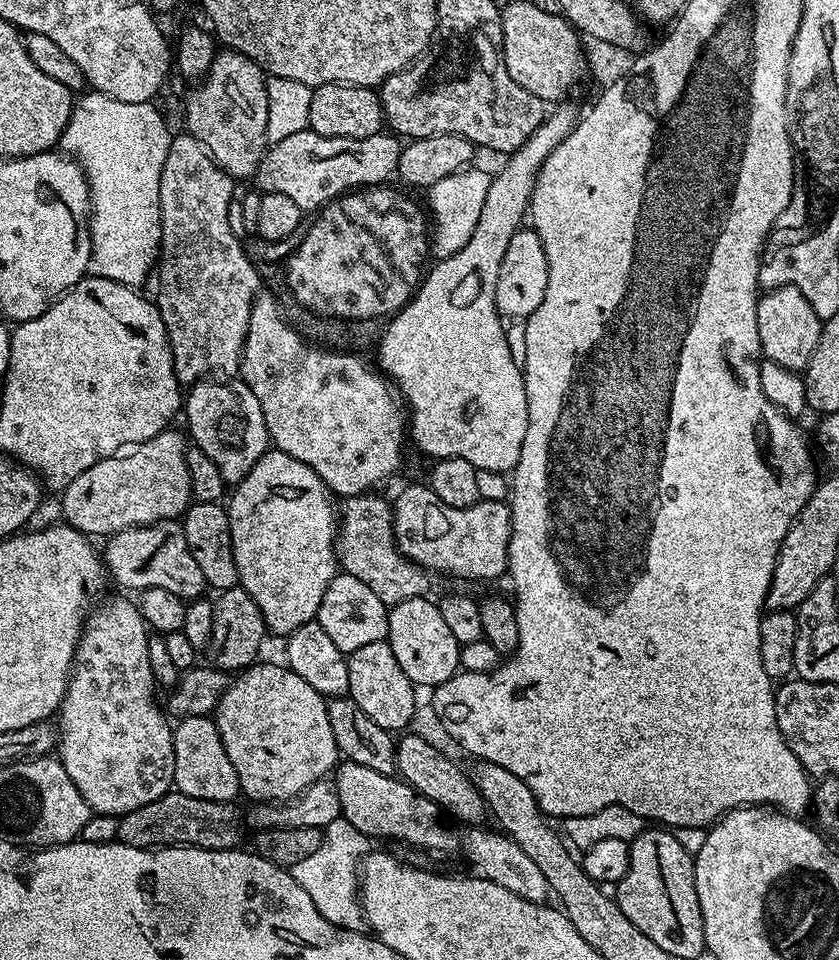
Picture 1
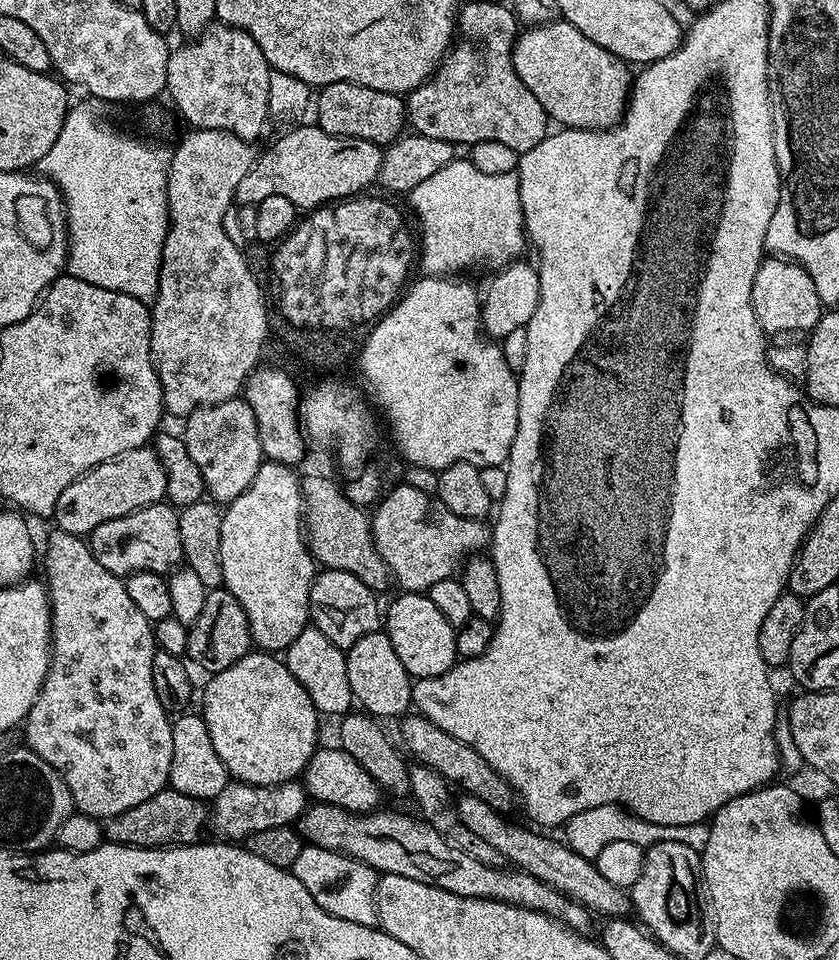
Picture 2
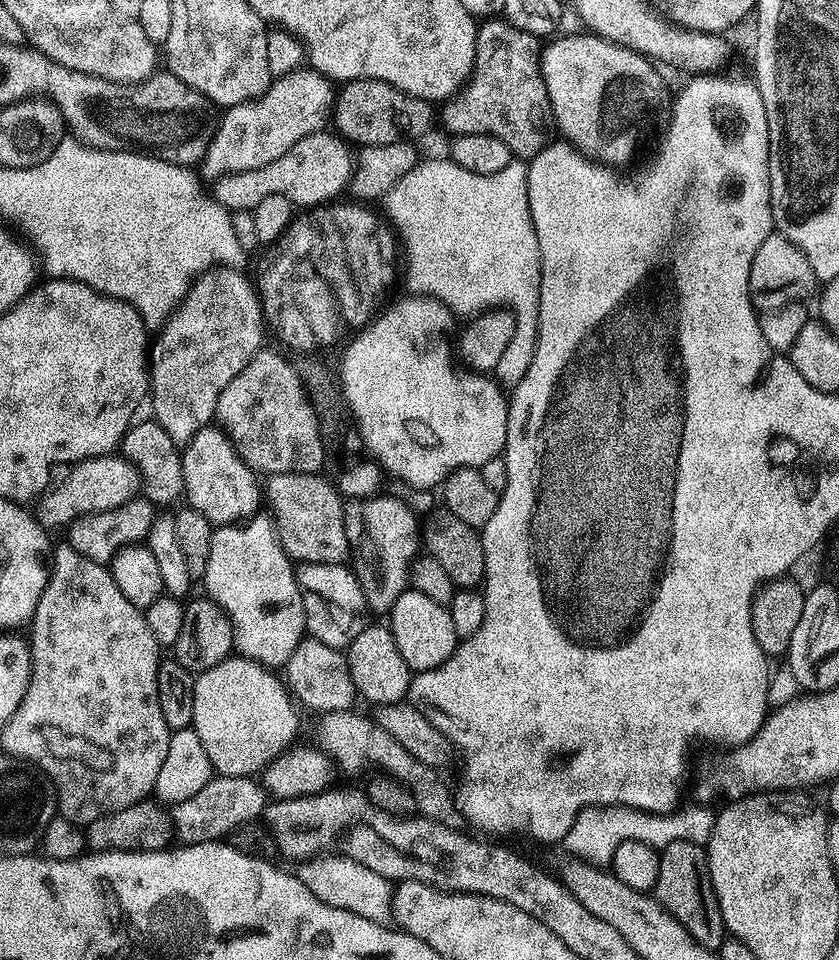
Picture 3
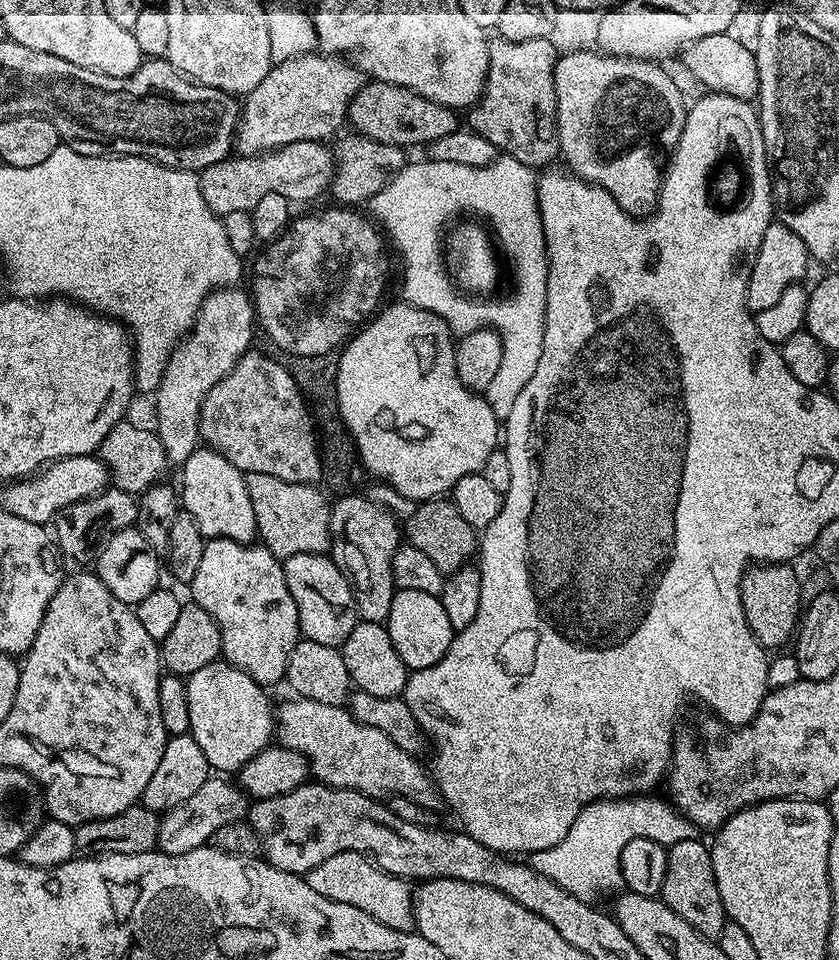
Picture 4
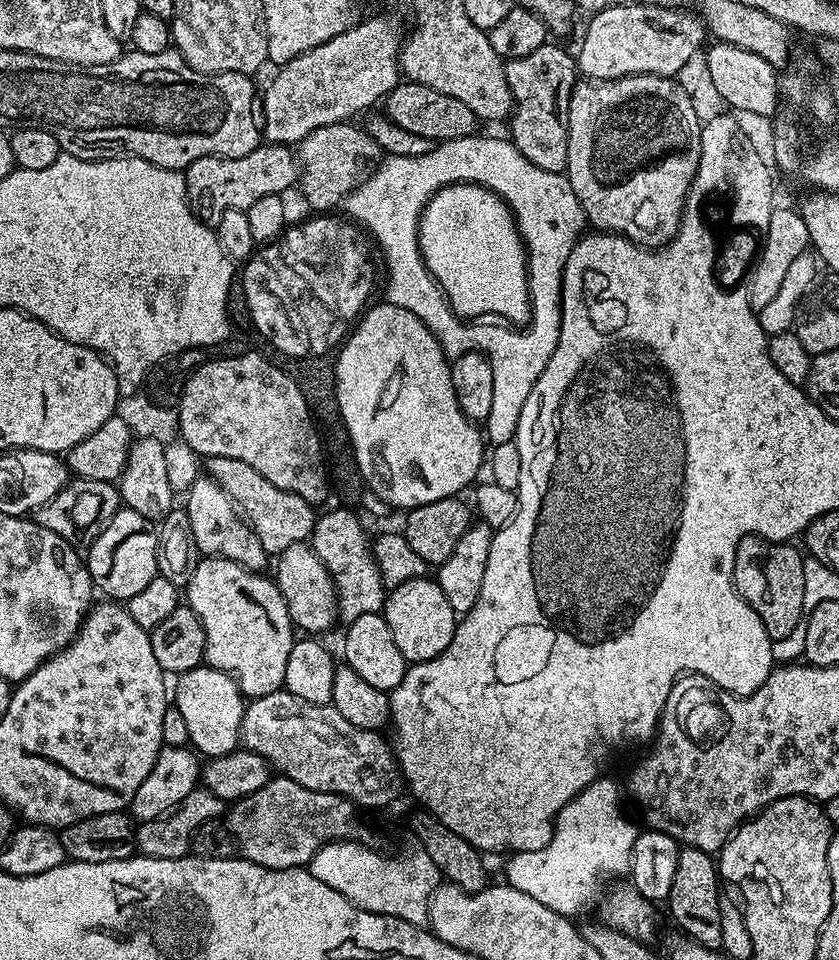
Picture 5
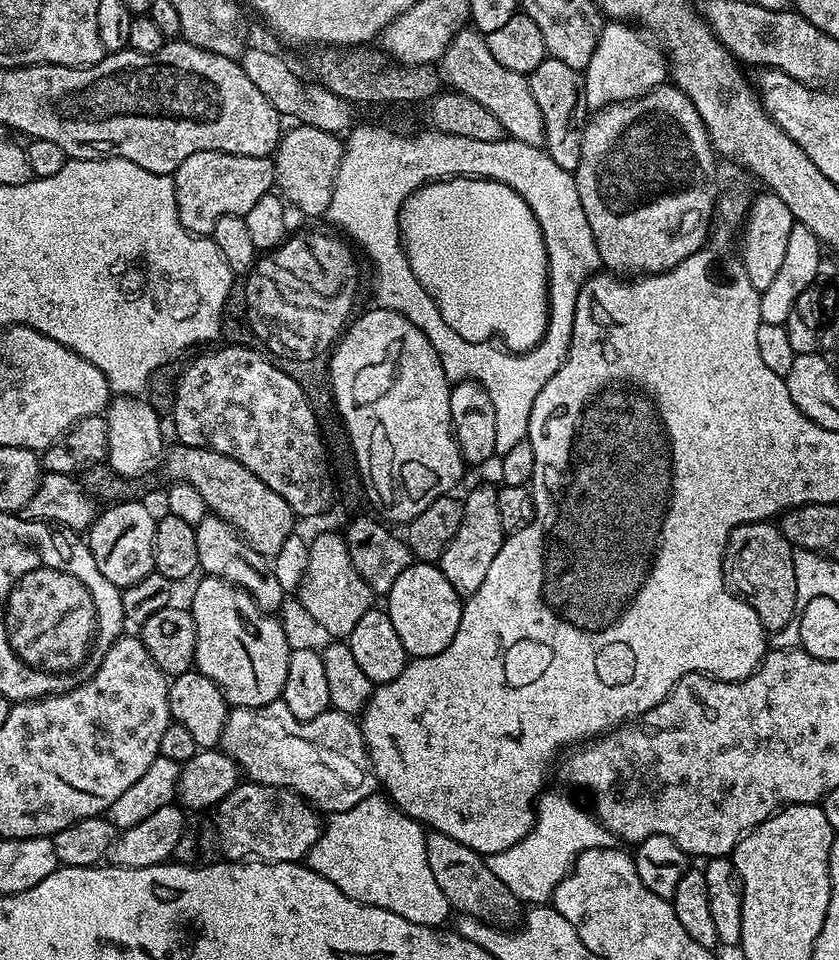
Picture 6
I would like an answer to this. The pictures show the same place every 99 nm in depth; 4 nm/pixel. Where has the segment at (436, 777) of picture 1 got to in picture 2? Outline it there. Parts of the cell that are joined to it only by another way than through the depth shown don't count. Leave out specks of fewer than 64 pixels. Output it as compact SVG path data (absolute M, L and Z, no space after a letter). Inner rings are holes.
M467 794L457 795L456 809L458 818L462 818L464 825L474 830L478 838L494 846L498 850L501 861L507 862L513 869L546 882L568 899L578 901L583 908L597 917L600 915L600 918L624 918L629 915L629 893L623 888L614 886L614 882L602 878L602 874L598 874L595 863L582 858L582 854L568 847L563 839L555 840L552 834L545 834L535 827L523 828L522 825L515 824L514 821L508 820L512 818L505 813L494 810L494 806L482 802L482 798L474 798Z

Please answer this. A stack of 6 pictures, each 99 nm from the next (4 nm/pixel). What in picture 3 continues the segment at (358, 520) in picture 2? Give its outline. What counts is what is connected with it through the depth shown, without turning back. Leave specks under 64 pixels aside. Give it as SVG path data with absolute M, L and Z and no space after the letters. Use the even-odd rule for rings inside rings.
M283 472L277 476L268 476L266 504L272 507L270 514L276 522L276 533L282 550L286 550L286 554L294 562L344 564L349 559L344 521L345 501L327 475Z

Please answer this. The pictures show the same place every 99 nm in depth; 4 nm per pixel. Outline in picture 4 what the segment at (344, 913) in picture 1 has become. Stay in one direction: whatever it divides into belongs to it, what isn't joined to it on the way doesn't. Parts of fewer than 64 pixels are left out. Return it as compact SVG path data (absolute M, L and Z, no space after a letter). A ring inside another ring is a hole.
M334 854L334 858L326 858L326 862L314 866L314 870L307 872L306 879L313 890L318 890L318 894L322 894L322 898L346 902L346 906L358 906L358 910L370 914L370 918L382 922L382 926L390 926L399 932L410 932L415 929L416 923L412 917L413 885L403 876L383 872L362 854Z

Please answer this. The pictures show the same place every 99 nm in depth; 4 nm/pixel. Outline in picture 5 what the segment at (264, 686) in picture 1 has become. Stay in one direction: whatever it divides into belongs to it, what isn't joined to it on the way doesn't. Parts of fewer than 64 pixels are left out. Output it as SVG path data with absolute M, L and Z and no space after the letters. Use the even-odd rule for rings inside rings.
M201 666L179 673L175 680L174 706L186 722L188 744L204 758L235 752L240 744L240 727L246 707L246 697L236 679L217 668Z

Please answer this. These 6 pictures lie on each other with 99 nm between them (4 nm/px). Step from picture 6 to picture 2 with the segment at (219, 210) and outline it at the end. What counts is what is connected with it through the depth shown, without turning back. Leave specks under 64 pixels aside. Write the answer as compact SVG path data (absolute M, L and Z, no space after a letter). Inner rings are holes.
M318 126L312 128L296 128L285 136L280 136L264 153L255 157L252 168L238 182L238 190L234 197L237 205L255 204L262 202L262 198L274 198L274 194L282 194L282 198L294 202L298 210L311 210L321 206L327 206L333 202L339 202L345 198L355 197L363 193L367 184L376 184L380 175L380 167L384 161L384 152L381 145L374 142L366 142L362 138L346 138L326 134Z

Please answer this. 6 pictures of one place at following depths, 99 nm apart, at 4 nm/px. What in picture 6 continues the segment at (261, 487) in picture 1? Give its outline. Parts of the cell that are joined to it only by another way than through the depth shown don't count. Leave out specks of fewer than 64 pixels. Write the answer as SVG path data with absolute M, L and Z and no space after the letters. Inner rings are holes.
M205 575L200 579L195 581L190 603L196 627L195 671L219 686L233 708L257 708L281 699L290 643L277 617L263 612L250 594L222 578Z

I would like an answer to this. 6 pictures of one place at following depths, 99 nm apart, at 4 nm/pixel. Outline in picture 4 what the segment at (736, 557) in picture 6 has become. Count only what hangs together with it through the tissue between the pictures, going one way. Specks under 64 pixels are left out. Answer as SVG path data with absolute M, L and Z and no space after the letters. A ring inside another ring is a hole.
M788 562L783 564L757 563L755 566L749 567L744 577L740 579L740 597L746 614L746 622L750 626L753 636L765 650L780 648L787 640L789 643L802 619L802 580L801 577L796 577L796 572L792 567L793 565Z

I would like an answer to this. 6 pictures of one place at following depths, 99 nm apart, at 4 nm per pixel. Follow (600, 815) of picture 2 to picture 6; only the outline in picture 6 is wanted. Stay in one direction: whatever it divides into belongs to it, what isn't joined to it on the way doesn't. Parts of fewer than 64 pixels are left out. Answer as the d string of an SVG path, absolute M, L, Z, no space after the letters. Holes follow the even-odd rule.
M545 790L536 801L536 820L526 838L522 838L522 842L514 842L510 850L487 857L490 870L494 870L495 876L517 900L528 906L547 905L558 884L568 877L572 865L583 852L591 848L613 847L612 832L585 808L560 792Z

